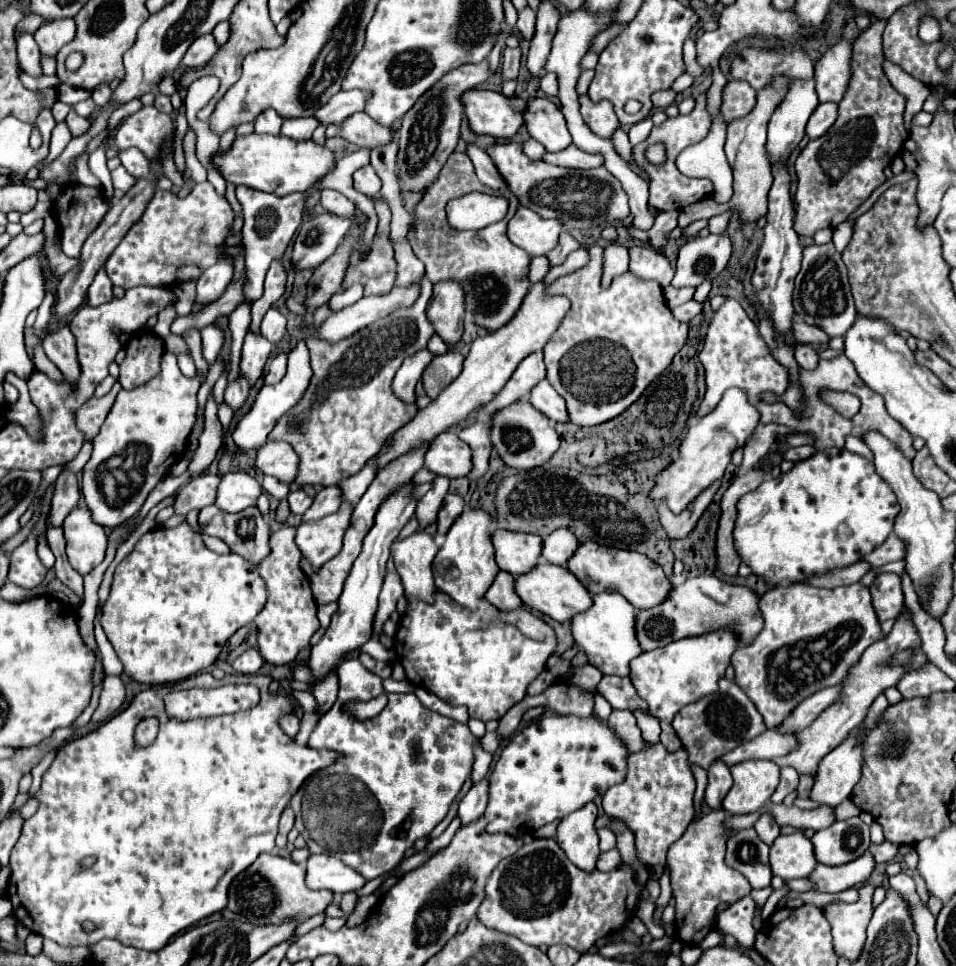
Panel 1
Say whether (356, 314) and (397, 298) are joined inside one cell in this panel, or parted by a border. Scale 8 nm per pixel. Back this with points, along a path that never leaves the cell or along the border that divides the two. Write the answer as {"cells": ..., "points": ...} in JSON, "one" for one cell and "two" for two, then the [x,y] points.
{"cells":"one","points":[[375,306]]}

